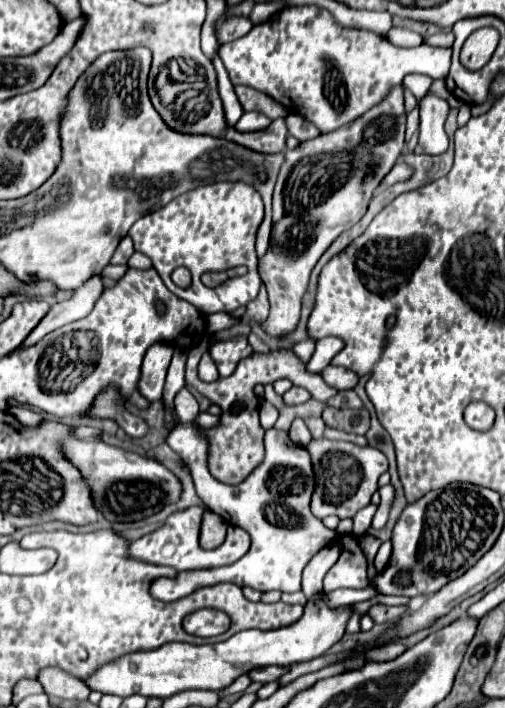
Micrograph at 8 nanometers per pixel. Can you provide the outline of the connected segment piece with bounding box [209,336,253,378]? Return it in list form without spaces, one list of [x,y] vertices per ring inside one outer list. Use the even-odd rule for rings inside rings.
[[[235,336],[235,338],[216,342],[209,352],[219,368],[219,374],[225,378],[233,374],[239,360],[251,356],[253,348],[249,346],[247,336]]]

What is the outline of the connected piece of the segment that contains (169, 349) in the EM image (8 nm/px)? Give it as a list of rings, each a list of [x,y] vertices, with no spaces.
[[[157,342],[145,352],[138,390],[149,402],[161,400],[163,396],[165,376],[171,356],[173,356],[173,346],[167,342]]]

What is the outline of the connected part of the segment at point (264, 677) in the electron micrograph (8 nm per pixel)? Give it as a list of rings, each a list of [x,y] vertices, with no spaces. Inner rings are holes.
[[[271,666],[271,668],[255,668],[249,672],[249,676],[255,680],[255,682],[261,682],[261,684],[267,684],[267,682],[273,682],[273,680],[279,680],[289,668],[287,666]]]

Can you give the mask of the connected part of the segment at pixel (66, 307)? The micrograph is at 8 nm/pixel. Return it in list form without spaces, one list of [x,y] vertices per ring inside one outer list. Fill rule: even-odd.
[[[97,274],[91,280],[87,280],[81,288],[77,288],[69,300],[55,302],[51,306],[49,314],[39,322],[35,332],[31,332],[31,336],[27,336],[27,340],[23,344],[35,344],[45,334],[87,316],[91,312],[95,300],[101,296],[101,292],[103,292],[103,280],[101,280],[101,274]]]

